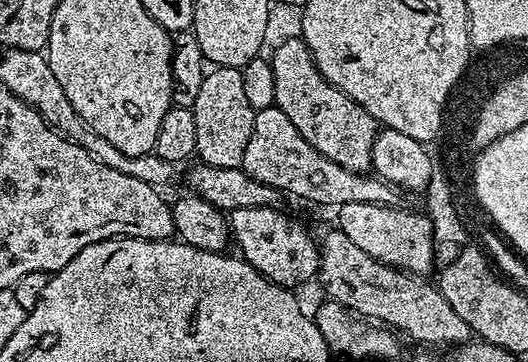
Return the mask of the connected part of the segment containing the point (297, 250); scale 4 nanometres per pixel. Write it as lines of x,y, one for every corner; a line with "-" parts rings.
254,206
253,208
237,208
230,211
231,236
234,245
239,245
238,253
250,266
257,268
261,276
265,276
273,284
296,288
306,282
314,283
319,273
319,242
311,239
311,234
291,214
286,214
283,208
273,206

